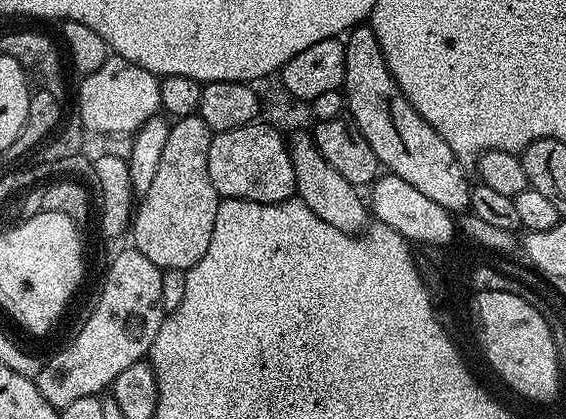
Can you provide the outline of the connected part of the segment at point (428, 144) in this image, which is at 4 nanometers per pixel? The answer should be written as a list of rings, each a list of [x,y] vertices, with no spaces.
[[[358,26],[348,33],[345,45],[345,82],[343,91],[348,115],[359,126],[363,138],[371,142],[378,165],[385,164],[390,173],[415,186],[424,197],[431,198],[452,214],[469,208],[471,180],[465,177],[466,165],[443,142],[439,133],[411,106],[395,82],[381,53],[372,27]]]

